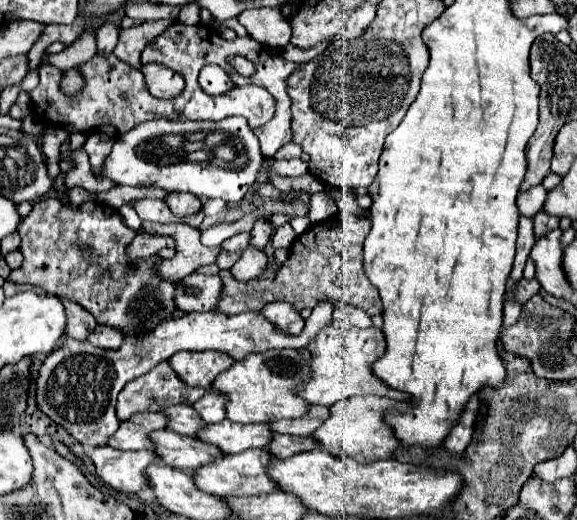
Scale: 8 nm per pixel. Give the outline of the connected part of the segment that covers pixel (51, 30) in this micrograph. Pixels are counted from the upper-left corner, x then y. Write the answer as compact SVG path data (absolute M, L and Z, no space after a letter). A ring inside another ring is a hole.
M77 22L70 25L47 24L47 26L41 30L39 40L33 44L31 52L27 54L27 56L29 56L29 70L35 70L35 68L39 66L39 58L43 56L43 50L45 50L49 44L53 44L53 42L65 42L65 44L69 46L82 31L83 26Z

